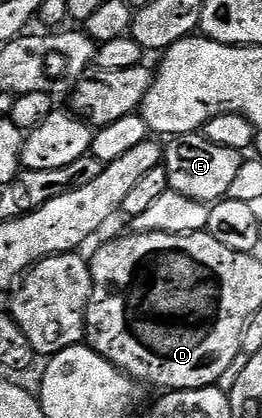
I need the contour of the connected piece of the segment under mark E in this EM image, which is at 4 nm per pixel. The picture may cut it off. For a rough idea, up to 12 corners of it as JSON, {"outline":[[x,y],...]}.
{"outline":[[201,132],[163,146],[169,189],[206,204],[228,195],[242,151]]}

